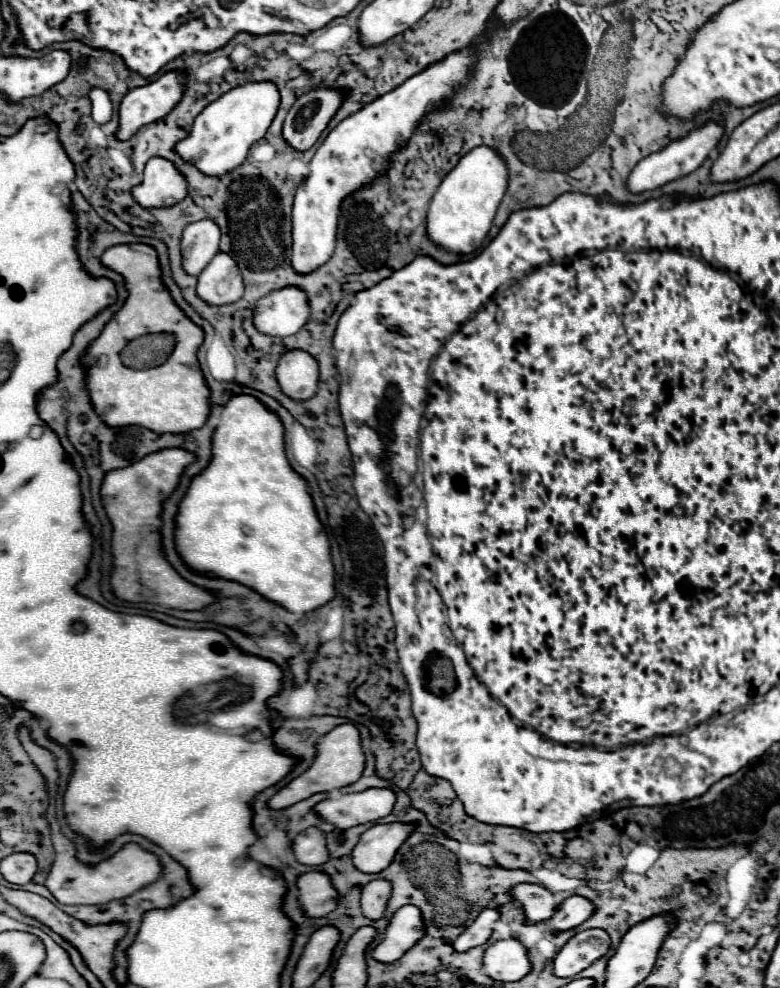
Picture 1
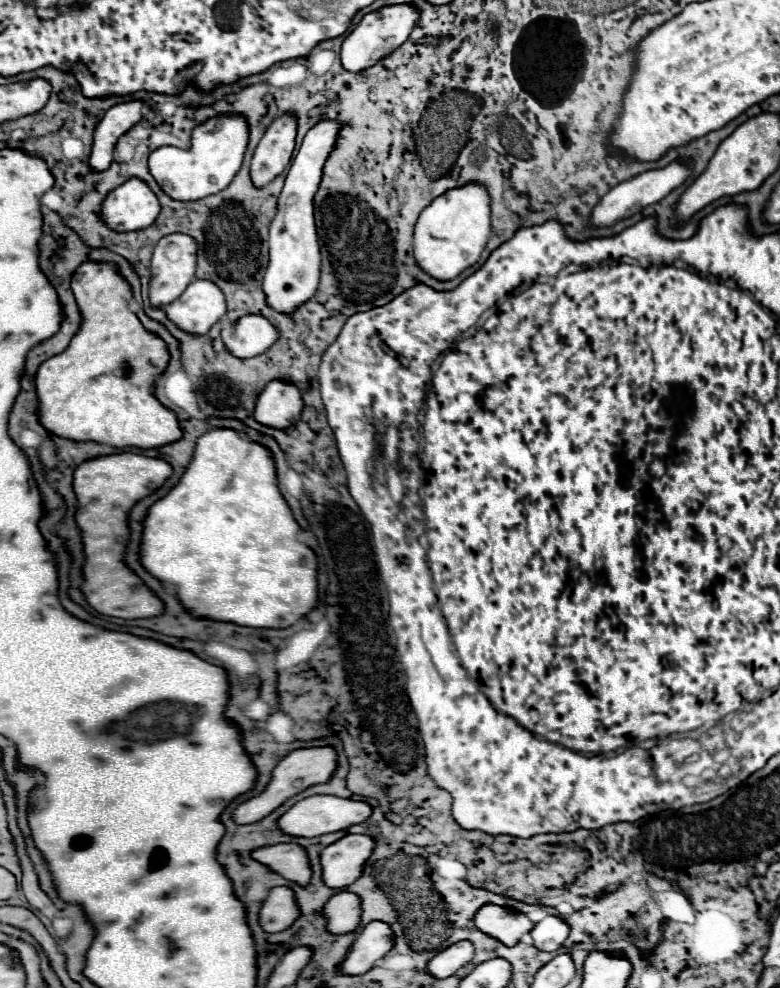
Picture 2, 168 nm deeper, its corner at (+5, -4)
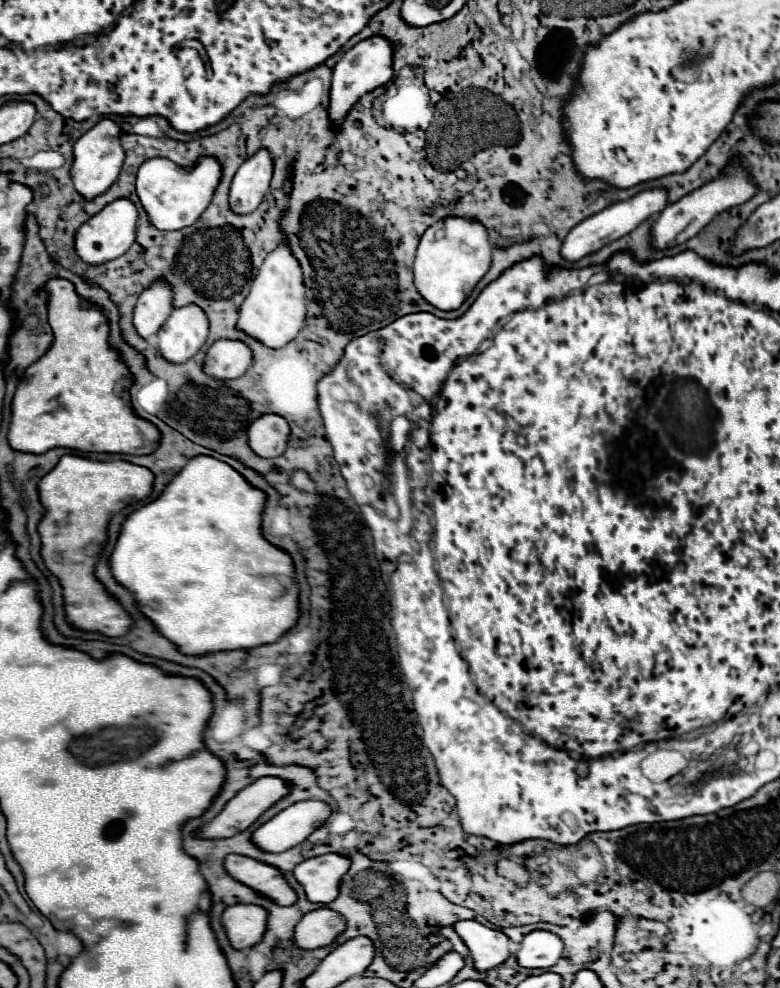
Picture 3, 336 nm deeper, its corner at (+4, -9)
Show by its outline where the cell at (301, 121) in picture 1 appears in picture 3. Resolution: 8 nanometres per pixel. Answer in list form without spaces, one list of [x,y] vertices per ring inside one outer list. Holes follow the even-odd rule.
[[[261,149],[247,159],[235,173],[229,187],[229,205],[233,213],[253,213],[269,191],[273,175],[273,159]]]

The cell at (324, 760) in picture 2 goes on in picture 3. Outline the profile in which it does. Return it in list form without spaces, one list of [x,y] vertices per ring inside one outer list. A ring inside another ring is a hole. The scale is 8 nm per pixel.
[[[261,777],[257,779],[255,783],[247,785],[245,789],[241,789],[231,801],[227,801],[227,805],[223,807],[223,811],[219,815],[215,815],[209,823],[201,825],[197,831],[195,831],[195,837],[199,839],[223,839],[223,837],[233,837],[241,831],[245,831],[247,827],[251,827],[259,815],[263,811],[267,811],[275,801],[279,801],[283,795],[289,793],[289,785],[283,783],[281,779],[277,777]]]

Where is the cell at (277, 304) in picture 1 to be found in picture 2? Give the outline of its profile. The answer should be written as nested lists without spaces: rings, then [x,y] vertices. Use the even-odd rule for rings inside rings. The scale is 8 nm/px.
[[[242,316],[234,324],[234,338],[224,340],[226,350],[238,358],[258,356],[278,340],[278,328],[264,316]]]

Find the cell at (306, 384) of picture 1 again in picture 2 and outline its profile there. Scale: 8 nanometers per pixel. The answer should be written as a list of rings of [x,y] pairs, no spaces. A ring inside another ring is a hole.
[[[272,380],[258,396],[254,416],[258,422],[282,428],[294,426],[302,414],[302,392],[290,380]]]

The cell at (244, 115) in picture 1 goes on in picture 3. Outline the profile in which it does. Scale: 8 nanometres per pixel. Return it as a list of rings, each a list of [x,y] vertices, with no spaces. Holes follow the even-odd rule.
[[[155,157],[145,161],[137,171],[135,191],[149,223],[159,231],[179,231],[193,225],[211,203],[221,179],[221,165],[213,157],[201,157],[193,167],[179,167],[169,159]]]

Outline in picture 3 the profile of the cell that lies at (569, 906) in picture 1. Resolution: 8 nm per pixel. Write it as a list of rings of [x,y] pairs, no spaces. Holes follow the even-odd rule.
[[[531,931],[515,953],[517,963],[525,969],[549,969],[563,953],[563,941],[549,931]]]

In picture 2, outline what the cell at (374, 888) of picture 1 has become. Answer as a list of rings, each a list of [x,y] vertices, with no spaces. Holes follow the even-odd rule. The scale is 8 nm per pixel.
[[[340,890],[328,900],[322,914],[328,920],[328,930],[332,934],[354,932],[358,928],[360,916],[362,916],[362,900],[358,900],[358,896],[354,896],[354,892]]]

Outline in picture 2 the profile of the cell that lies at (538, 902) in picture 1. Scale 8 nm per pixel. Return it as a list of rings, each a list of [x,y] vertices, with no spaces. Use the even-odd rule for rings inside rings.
[[[482,904],[482,908],[474,916],[474,924],[500,940],[506,946],[514,946],[522,940],[522,934],[528,934],[536,924],[528,918],[528,914],[518,910],[506,910],[498,904]]]

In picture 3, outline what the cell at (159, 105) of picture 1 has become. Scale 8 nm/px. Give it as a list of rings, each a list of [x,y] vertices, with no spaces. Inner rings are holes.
[[[101,119],[95,127],[91,127],[85,135],[77,139],[73,145],[73,163],[71,163],[71,179],[75,185],[75,191],[85,199],[91,201],[99,195],[103,195],[119,177],[125,153],[119,143],[119,125],[111,119]]]

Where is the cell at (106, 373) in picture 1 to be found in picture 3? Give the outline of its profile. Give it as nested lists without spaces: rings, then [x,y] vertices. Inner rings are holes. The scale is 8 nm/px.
[[[51,279],[47,281],[41,291],[47,295],[47,321],[49,321],[49,327],[53,331],[53,341],[51,341],[51,347],[47,349],[47,353],[37,359],[33,365],[29,365],[25,369],[25,375],[23,379],[17,383],[17,391],[13,395],[13,401],[11,401],[11,427],[9,427],[9,435],[7,435],[7,441],[9,441],[9,447],[13,451],[19,451],[19,453],[33,453],[33,455],[41,455],[41,453],[47,453],[49,449],[55,449],[55,447],[65,447],[65,449],[73,449],[73,451],[81,451],[81,453],[121,453],[121,455],[147,455],[147,453],[153,453],[159,445],[159,431],[145,419],[139,419],[135,417],[133,409],[131,409],[131,403],[129,403],[129,387],[131,387],[131,377],[129,377],[129,371],[127,367],[119,361],[117,353],[107,345],[107,335],[109,335],[109,323],[107,323],[107,317],[103,317],[103,313],[93,307],[93,305],[87,305],[85,309],[79,307],[81,299],[79,295],[75,293],[73,285],[65,279]]]

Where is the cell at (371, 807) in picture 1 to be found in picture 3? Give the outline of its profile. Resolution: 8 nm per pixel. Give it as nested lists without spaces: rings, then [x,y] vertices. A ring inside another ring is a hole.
[[[299,801],[255,829],[251,833],[251,841],[261,851],[287,851],[319,829],[327,821],[329,813],[331,811],[323,801]]]

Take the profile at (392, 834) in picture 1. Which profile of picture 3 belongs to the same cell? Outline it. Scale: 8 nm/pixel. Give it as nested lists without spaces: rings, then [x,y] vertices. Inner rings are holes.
[[[327,853],[301,861],[293,869],[293,877],[303,885],[305,897],[311,903],[331,903],[339,895],[341,877],[349,869],[349,859],[337,853]]]

